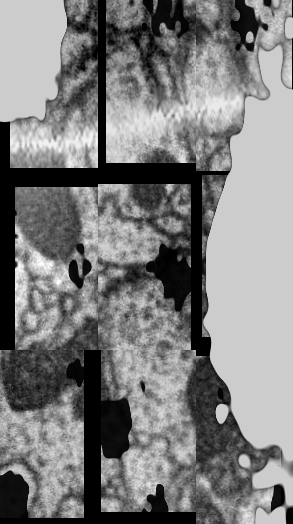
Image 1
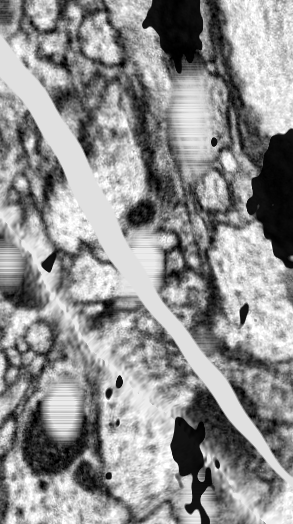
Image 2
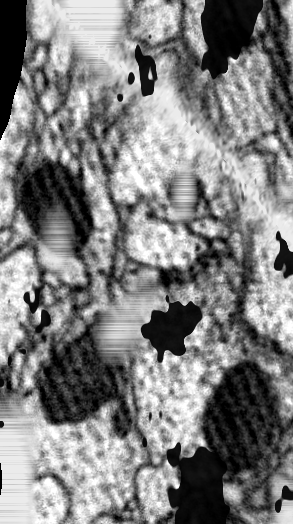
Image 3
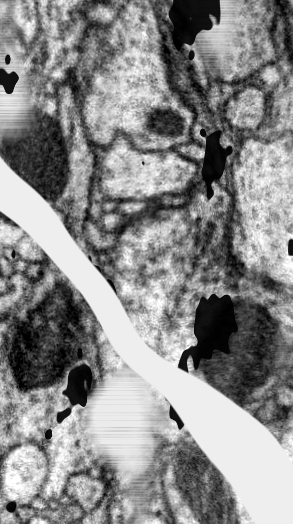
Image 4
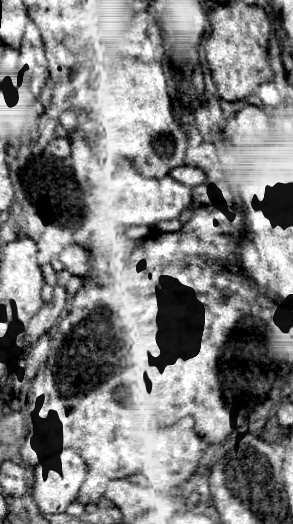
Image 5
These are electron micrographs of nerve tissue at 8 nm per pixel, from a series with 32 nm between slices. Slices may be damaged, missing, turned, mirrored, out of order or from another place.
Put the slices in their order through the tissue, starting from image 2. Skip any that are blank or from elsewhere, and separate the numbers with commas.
2, 5, 4, 1, 3

